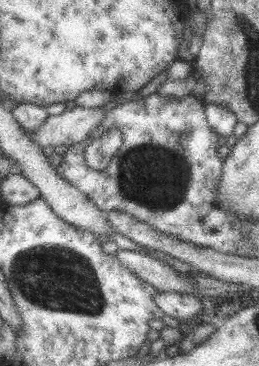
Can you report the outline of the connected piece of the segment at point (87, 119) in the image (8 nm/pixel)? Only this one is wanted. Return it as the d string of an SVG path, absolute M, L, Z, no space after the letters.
M75 106L60 115L50 115L46 123L30 134L32 141L41 148L71 145L85 142L88 136L101 126L108 112L100 108Z

